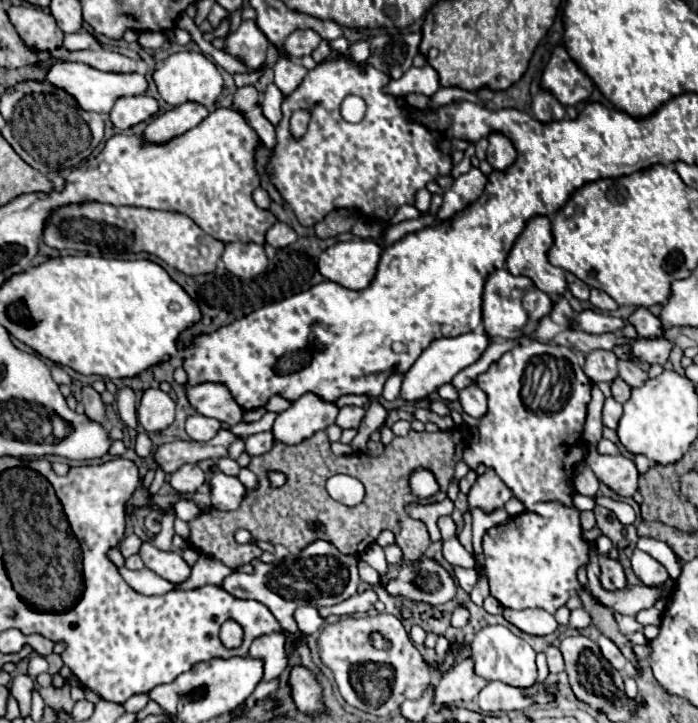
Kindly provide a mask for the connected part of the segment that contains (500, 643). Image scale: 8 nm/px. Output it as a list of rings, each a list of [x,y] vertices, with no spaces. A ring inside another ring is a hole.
[[[489,625],[475,633],[471,641],[471,659],[475,661],[475,673],[489,681],[503,681],[513,687],[531,687],[537,681],[533,647],[503,625]]]

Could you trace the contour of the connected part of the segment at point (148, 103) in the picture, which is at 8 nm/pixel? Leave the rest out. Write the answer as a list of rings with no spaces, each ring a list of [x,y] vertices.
[[[135,95],[135,97],[121,97],[115,101],[113,109],[111,109],[111,123],[125,131],[141,121],[147,121],[149,117],[153,117],[157,113],[159,105],[153,97],[149,95]]]

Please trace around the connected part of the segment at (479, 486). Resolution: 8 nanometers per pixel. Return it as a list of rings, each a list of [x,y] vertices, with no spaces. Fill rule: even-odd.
[[[491,471],[479,477],[467,495],[469,509],[481,509],[485,513],[491,513],[503,507],[509,499],[511,499],[511,491]]]

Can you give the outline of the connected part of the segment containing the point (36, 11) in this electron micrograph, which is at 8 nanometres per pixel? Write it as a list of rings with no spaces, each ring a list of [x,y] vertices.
[[[11,5],[7,9],[13,29],[33,51],[53,51],[63,47],[63,31],[55,25],[51,13],[33,5]]]

